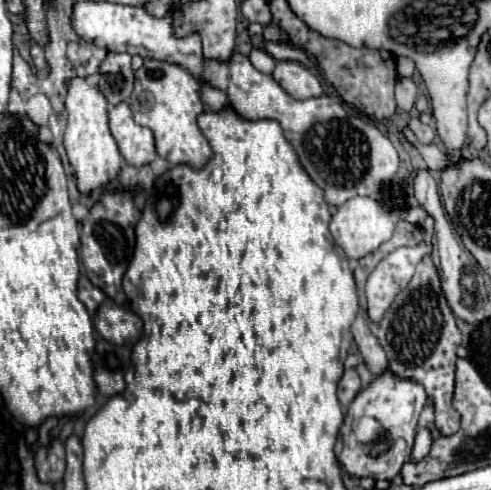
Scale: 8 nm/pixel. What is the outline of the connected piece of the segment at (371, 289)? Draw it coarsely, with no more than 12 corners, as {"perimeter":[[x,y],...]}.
{"perimeter":[[433,219],[421,223],[425,241],[389,253],[369,275],[371,321],[389,309],[415,265],[431,253]]}

